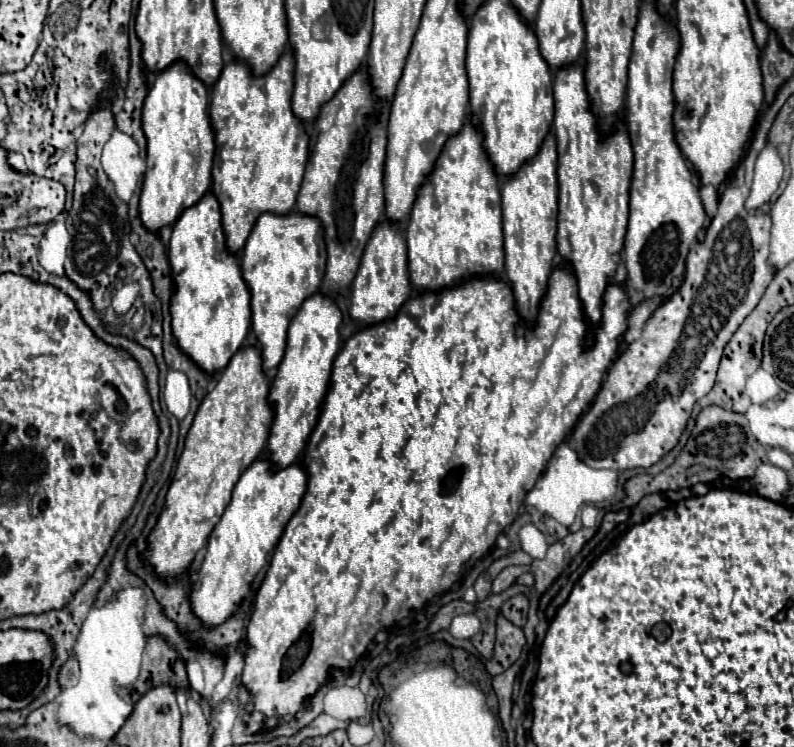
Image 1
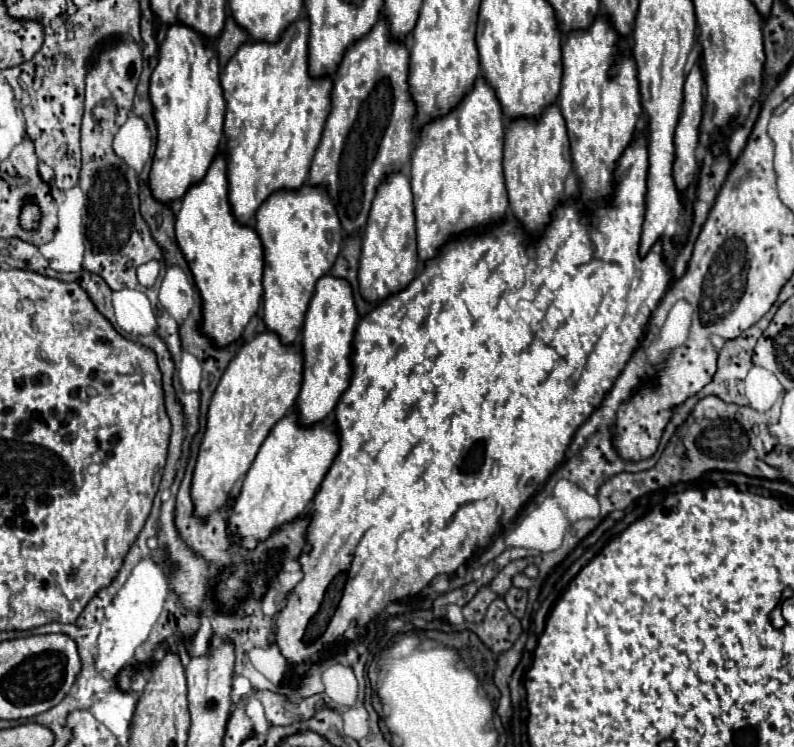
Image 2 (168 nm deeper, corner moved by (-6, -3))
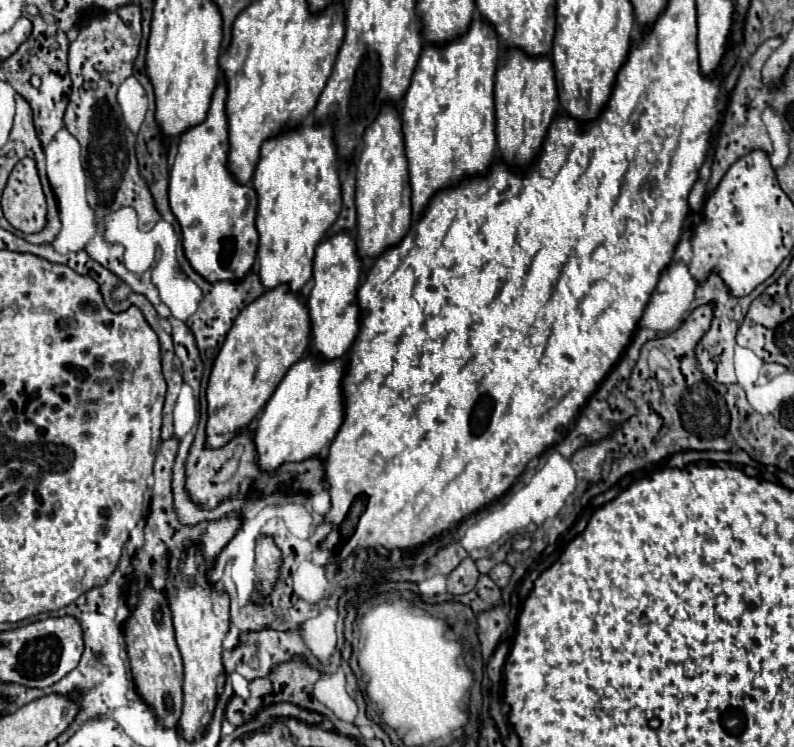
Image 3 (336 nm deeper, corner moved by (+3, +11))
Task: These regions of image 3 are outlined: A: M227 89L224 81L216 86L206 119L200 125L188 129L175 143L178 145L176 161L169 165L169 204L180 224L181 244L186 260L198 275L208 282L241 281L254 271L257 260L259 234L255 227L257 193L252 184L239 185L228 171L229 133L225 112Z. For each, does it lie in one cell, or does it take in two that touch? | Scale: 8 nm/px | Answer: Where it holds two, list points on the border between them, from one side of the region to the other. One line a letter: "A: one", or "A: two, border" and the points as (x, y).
A: one

